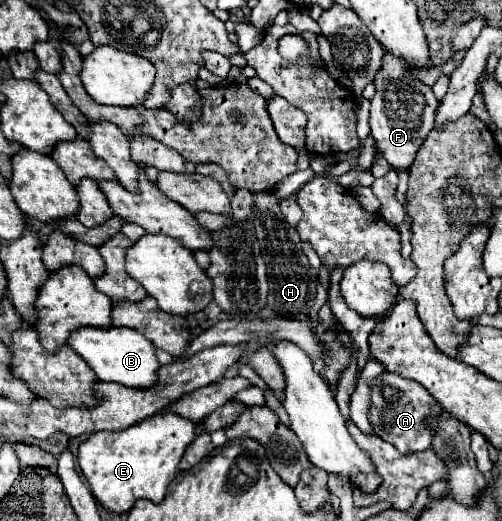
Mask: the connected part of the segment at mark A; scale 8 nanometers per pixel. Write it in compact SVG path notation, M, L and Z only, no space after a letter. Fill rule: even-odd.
M386 372L378 382L372 384L372 408L370 408L370 424L372 430L386 442L394 444L402 454L410 452L420 452L430 448L430 428L426 424L426 416L430 414L440 414L442 408L438 402L428 394L428 390L414 382L400 378L392 372Z

